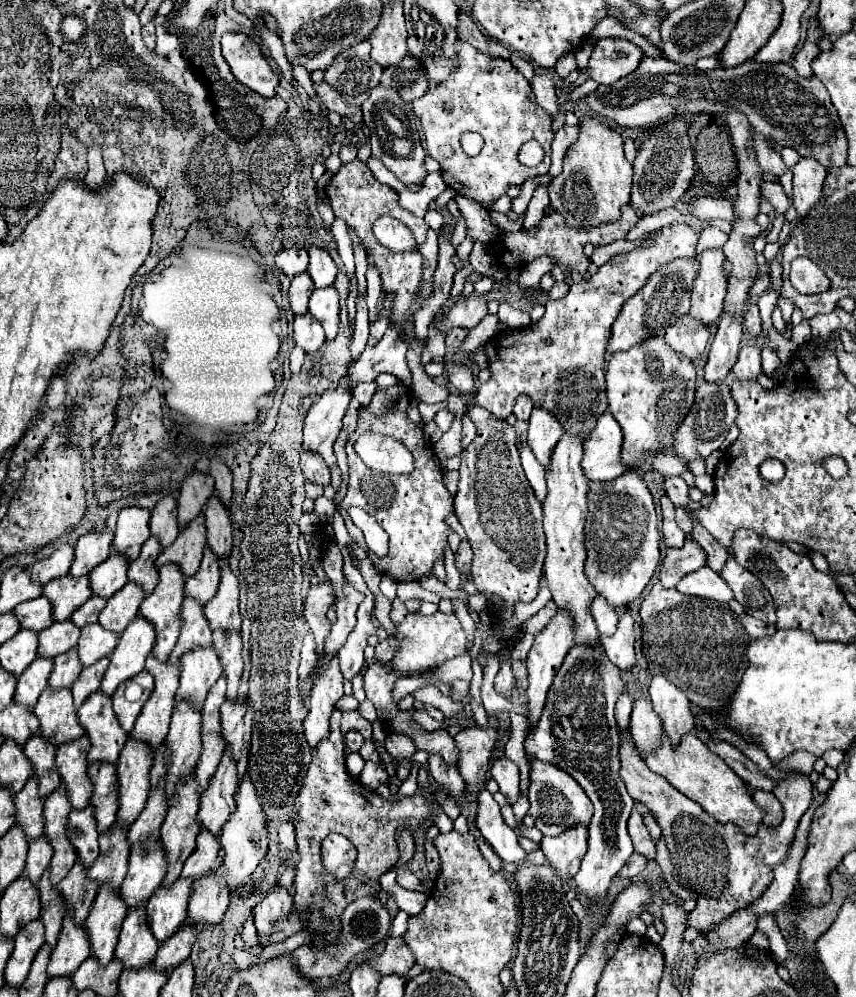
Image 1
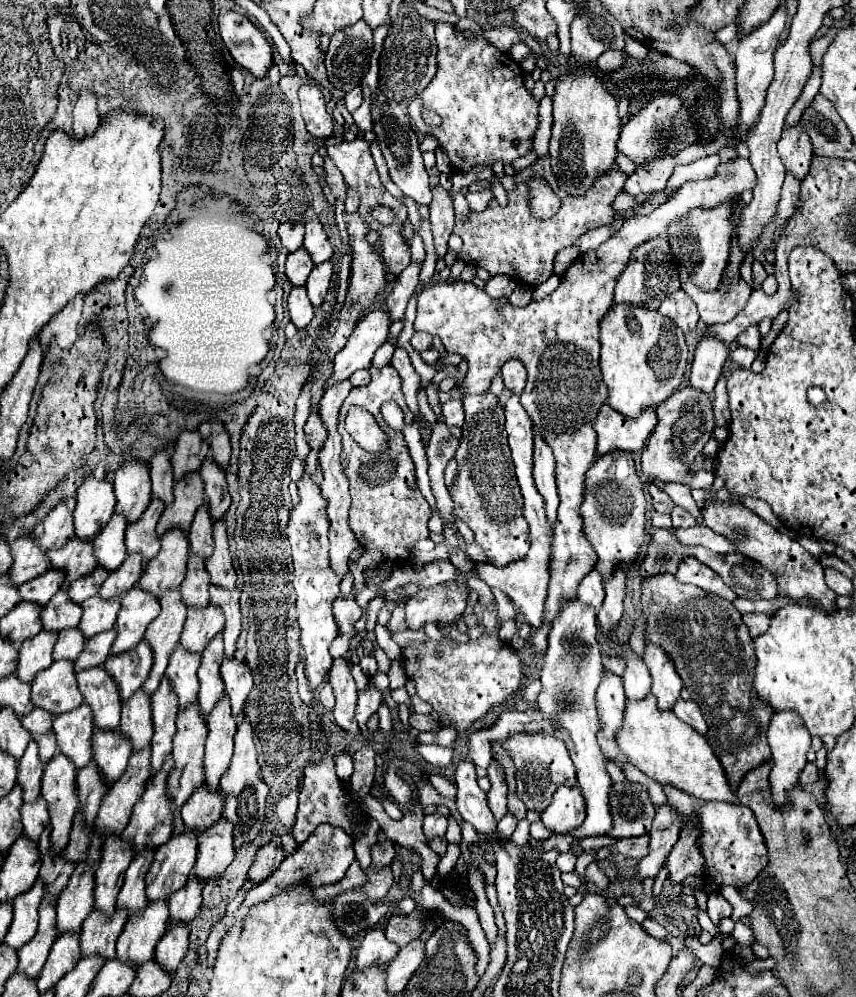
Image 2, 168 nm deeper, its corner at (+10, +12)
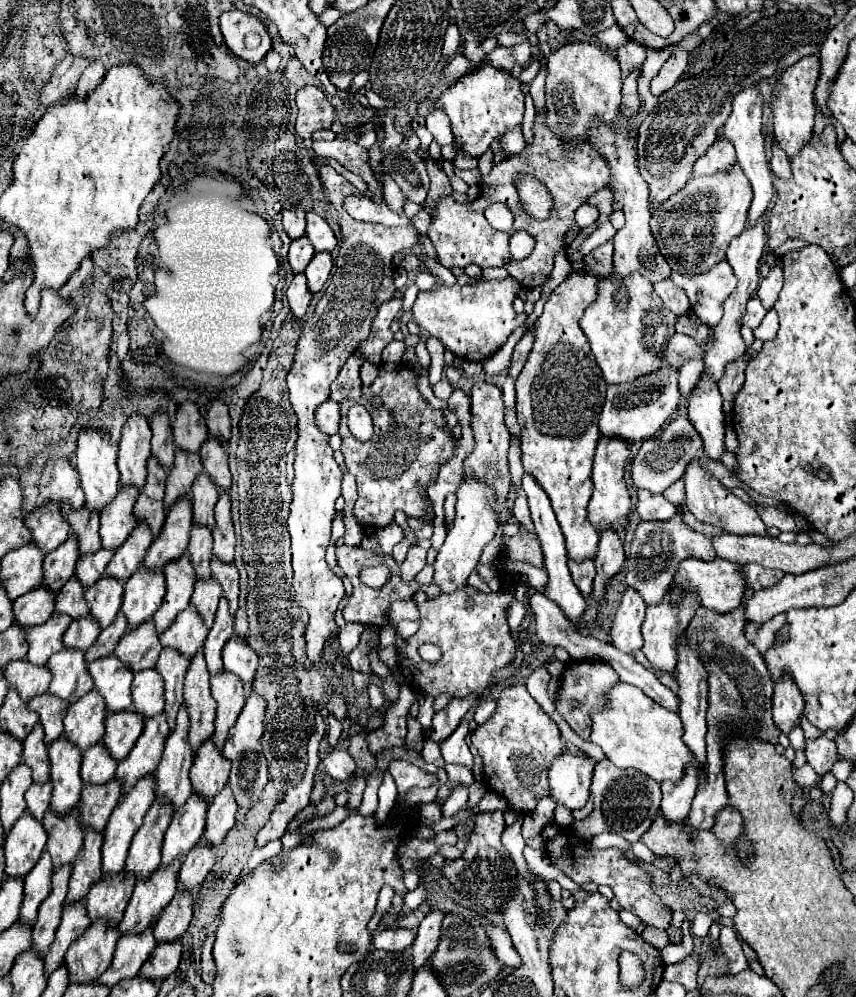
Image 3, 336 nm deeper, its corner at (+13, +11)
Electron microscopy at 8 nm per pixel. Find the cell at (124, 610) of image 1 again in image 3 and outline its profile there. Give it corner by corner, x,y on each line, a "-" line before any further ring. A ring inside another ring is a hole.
138,524
134,532
128,536
128,540
120,546
120,550
114,552
114,558
106,568
106,576
126,582
138,570
150,544
152,544
152,534
148,532
148,526

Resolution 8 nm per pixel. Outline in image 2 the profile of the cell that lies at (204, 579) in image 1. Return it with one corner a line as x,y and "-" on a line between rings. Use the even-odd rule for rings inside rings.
207,503
199,507
199,511
195,513
189,531
189,543
191,543
191,553
197,553
201,557
209,557
213,551
213,519
207,511

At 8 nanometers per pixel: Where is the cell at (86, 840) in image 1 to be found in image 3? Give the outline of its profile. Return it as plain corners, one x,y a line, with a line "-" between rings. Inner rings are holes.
96,744
96,748
90,748
88,752
82,752
82,782
84,786
96,786
96,784
108,784
114,778
116,772
116,760

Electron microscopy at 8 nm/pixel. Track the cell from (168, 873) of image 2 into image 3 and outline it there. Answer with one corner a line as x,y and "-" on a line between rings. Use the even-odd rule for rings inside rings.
192,794
184,804
184,808
180,808
176,816
172,816
172,822
164,836
160,868
170,866
176,858
188,856
188,852
198,844
198,840
204,834
206,808
208,808
208,802

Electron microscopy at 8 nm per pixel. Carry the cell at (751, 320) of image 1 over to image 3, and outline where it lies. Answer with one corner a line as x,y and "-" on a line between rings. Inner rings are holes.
728,262
716,264
714,268
698,276
684,276
680,272
672,272
670,278
690,298
692,312
710,328
720,322
724,314
722,304
732,294
732,288
736,288
736,276

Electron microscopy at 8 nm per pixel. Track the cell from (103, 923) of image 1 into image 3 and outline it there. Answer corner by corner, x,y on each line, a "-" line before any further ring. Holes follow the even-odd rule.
148,776
148,780
140,780
140,784
136,784
136,788
132,788
132,792
128,792
128,796
124,796
110,814
102,844
104,876
114,876
124,870
132,838
140,828
142,818
146,816
150,806
152,806
152,776

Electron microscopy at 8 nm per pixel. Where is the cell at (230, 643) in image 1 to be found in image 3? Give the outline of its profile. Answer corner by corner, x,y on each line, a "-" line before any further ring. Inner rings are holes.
212,560
212,578
220,582
224,590
224,598
228,600
230,614
234,616
238,610
238,570
232,564
220,564
220,560

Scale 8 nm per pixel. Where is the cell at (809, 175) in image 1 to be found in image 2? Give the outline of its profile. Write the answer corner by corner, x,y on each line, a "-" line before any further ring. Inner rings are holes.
801,121
793,127
783,129
783,135
779,139
779,155
787,171
791,171
797,179
803,179
807,175
813,157
813,145

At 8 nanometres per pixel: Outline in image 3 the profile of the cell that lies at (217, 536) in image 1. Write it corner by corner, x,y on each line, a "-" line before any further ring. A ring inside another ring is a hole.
208,438
200,448
200,458
202,458
204,470
208,472
212,482
222,490
230,490
232,478
230,478
230,470
228,470
226,448
218,440

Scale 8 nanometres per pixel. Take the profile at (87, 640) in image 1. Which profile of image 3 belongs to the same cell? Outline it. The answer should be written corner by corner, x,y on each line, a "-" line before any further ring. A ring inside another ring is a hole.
102,576
92,588
86,588
86,602
90,606
90,616
100,624
100,628
108,628
122,604
122,582
116,578

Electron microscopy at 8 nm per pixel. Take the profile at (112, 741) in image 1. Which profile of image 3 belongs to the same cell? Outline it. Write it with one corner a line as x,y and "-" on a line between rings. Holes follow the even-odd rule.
104,656
88,664
88,674
94,680
94,690
104,698
108,712
122,712
132,706
130,684
134,674
114,656

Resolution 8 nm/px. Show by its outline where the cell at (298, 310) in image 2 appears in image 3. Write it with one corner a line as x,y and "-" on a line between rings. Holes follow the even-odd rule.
296,274
288,292
288,302
290,302
290,310
296,318
302,318
308,310
308,304
312,300
312,294
308,292
308,286
306,286
306,276
304,274

